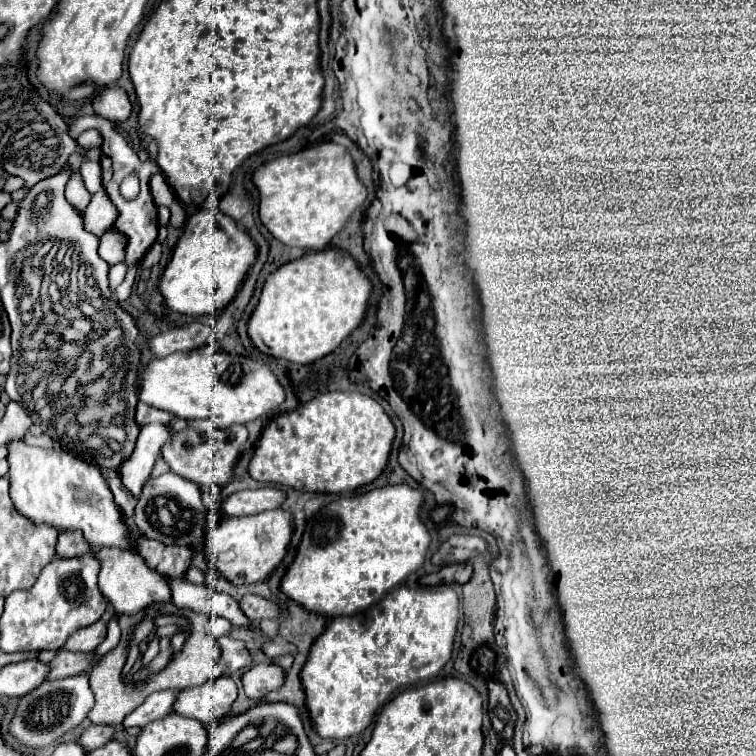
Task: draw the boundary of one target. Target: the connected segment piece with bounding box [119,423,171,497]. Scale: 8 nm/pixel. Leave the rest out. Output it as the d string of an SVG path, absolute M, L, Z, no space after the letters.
M151 423L151 425L141 427L133 453L129 457L125 457L123 463L119 465L121 481L135 497L141 495L141 489L151 475L157 455L161 453L161 449L169 437L171 437L171 431L165 425Z

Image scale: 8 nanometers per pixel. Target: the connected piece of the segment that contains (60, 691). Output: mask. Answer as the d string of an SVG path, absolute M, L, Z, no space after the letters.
M75 675L67 679L45 681L31 693L23 695L15 707L15 715L9 723L9 733L23 745L31 749L43 749L61 739L67 731L83 723L89 709L95 705L93 693L89 689L89 679Z

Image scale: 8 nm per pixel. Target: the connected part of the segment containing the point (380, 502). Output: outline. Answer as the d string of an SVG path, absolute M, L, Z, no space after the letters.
M405 483L331 501L307 521L297 557L281 579L281 591L309 613L327 619L353 617L377 605L385 591L403 583L425 561L431 539L419 519L421 503L421 491Z

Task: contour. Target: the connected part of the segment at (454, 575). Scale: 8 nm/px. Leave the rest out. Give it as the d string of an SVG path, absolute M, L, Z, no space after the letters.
M451 563L439 569L439 579L443 583L465 583L471 575L471 563Z

